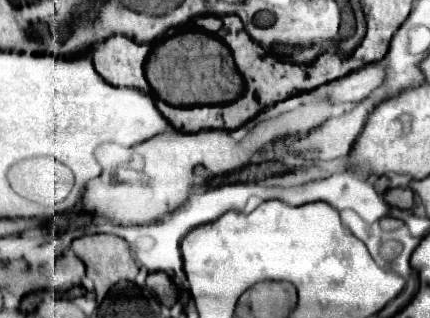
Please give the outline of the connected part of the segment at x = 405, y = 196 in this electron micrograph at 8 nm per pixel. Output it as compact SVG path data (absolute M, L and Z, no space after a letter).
M389 188L383 192L383 200L395 208L411 208L413 206L413 192L409 188Z

